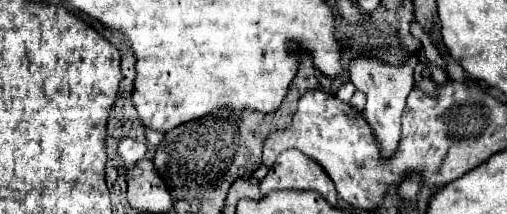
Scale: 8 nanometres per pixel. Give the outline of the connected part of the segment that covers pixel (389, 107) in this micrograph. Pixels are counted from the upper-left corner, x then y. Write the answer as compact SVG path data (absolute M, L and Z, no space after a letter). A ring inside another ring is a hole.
M414 55L404 67L392 69L392 65L384 65L376 59L360 57L350 63L350 81L356 85L358 91L366 95L366 107L362 115L366 115L366 121L370 127L374 127L374 137L378 137L378 147L382 149L382 155L388 157L398 147L400 137L400 115L406 105L406 97L414 87L414 67L418 63L418 57Z

